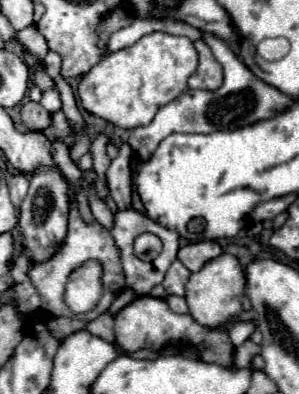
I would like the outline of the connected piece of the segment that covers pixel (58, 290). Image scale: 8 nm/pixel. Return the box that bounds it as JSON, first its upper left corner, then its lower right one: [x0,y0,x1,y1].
[28,203,126,321]

